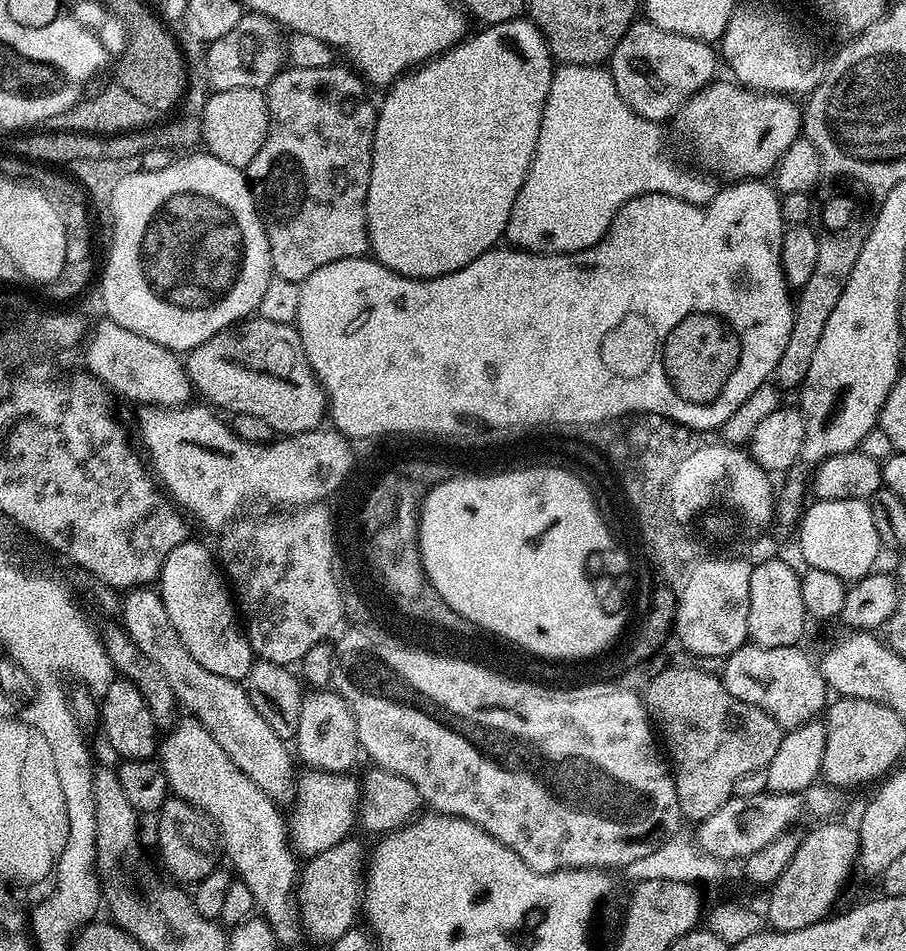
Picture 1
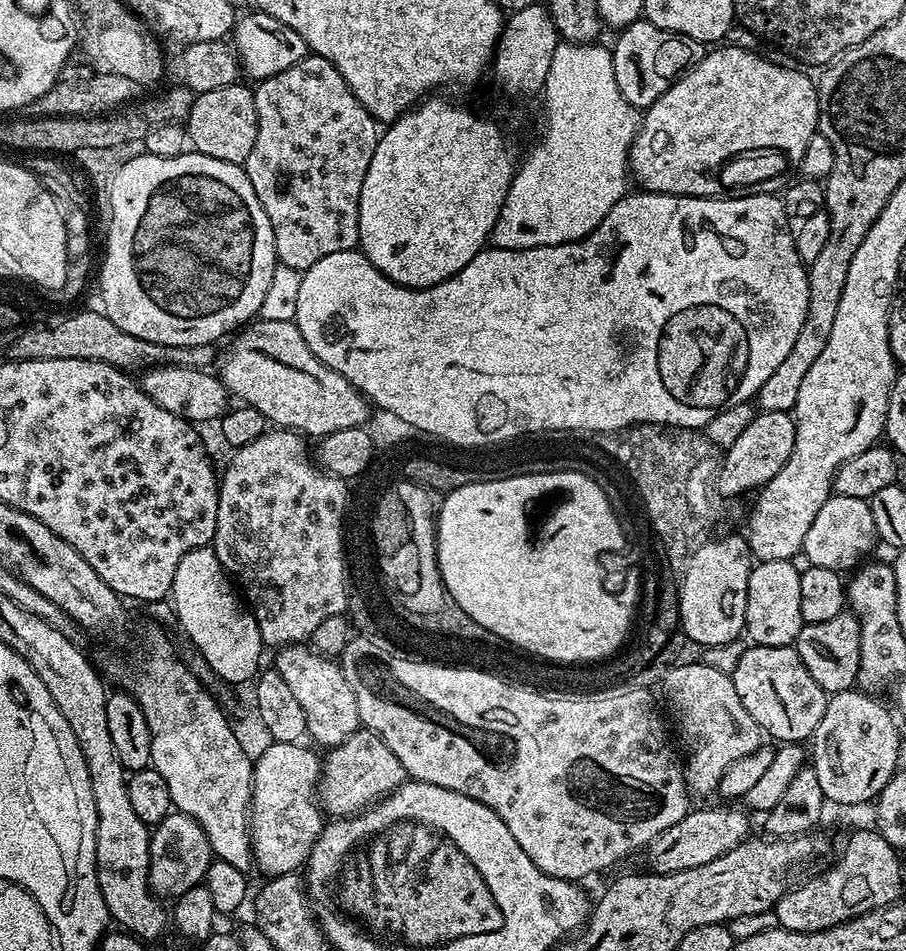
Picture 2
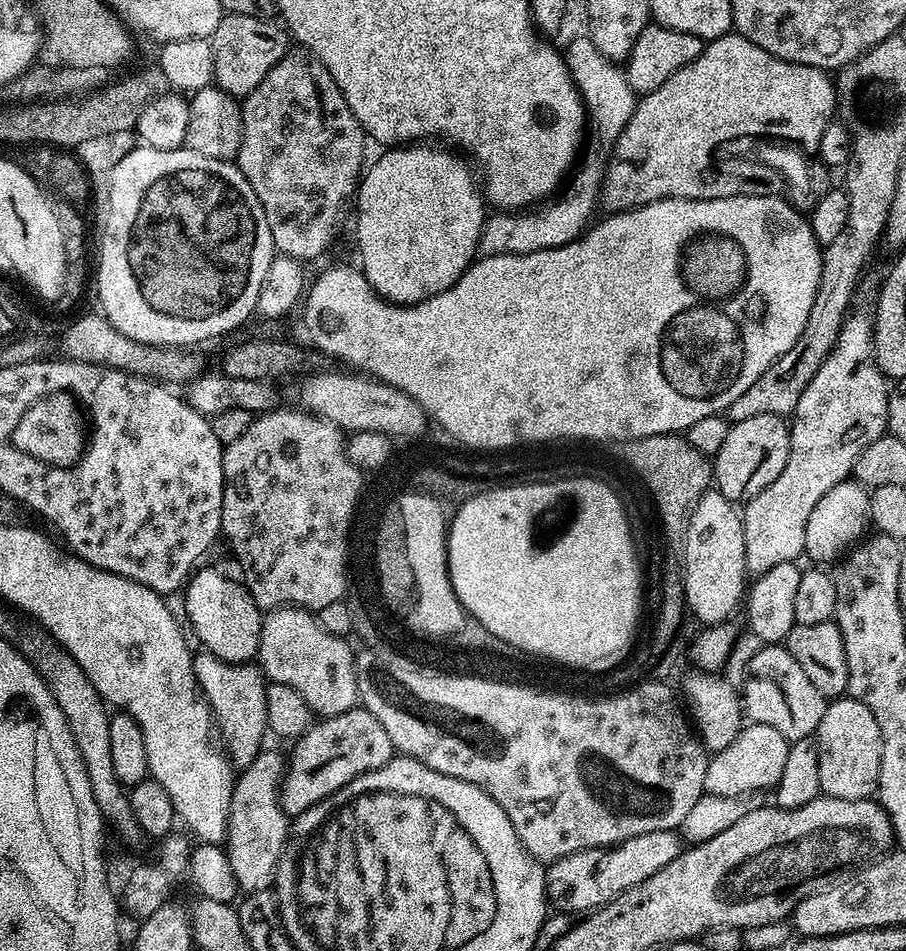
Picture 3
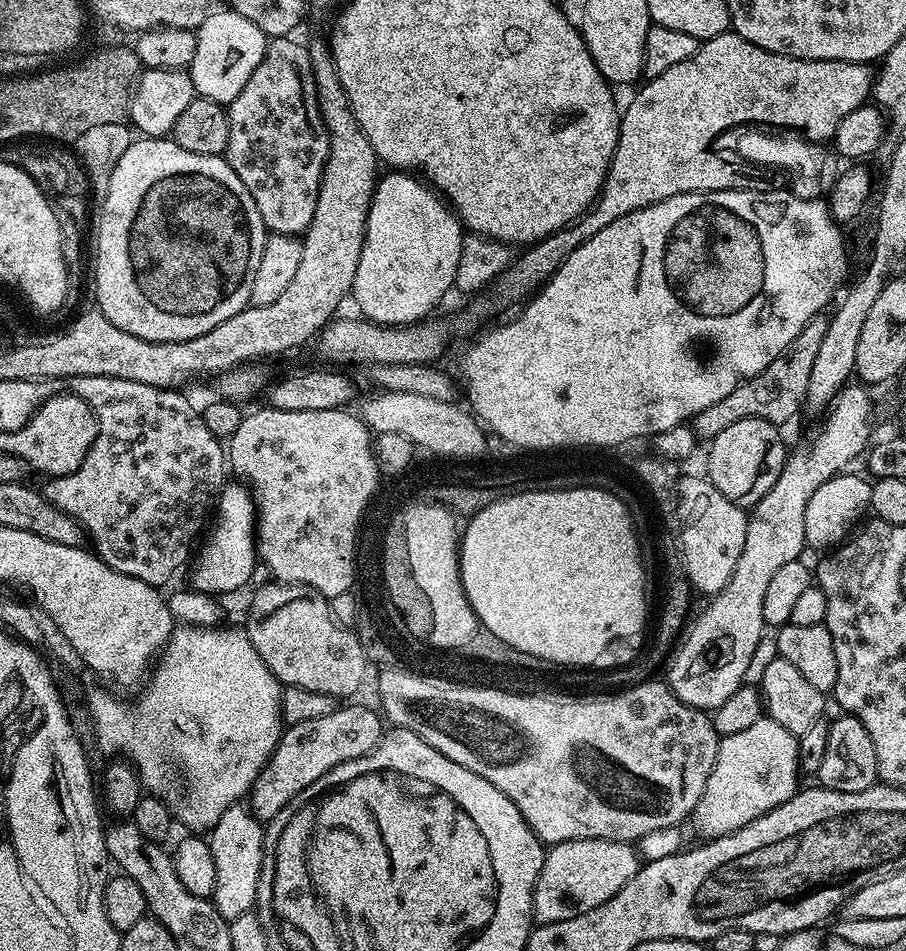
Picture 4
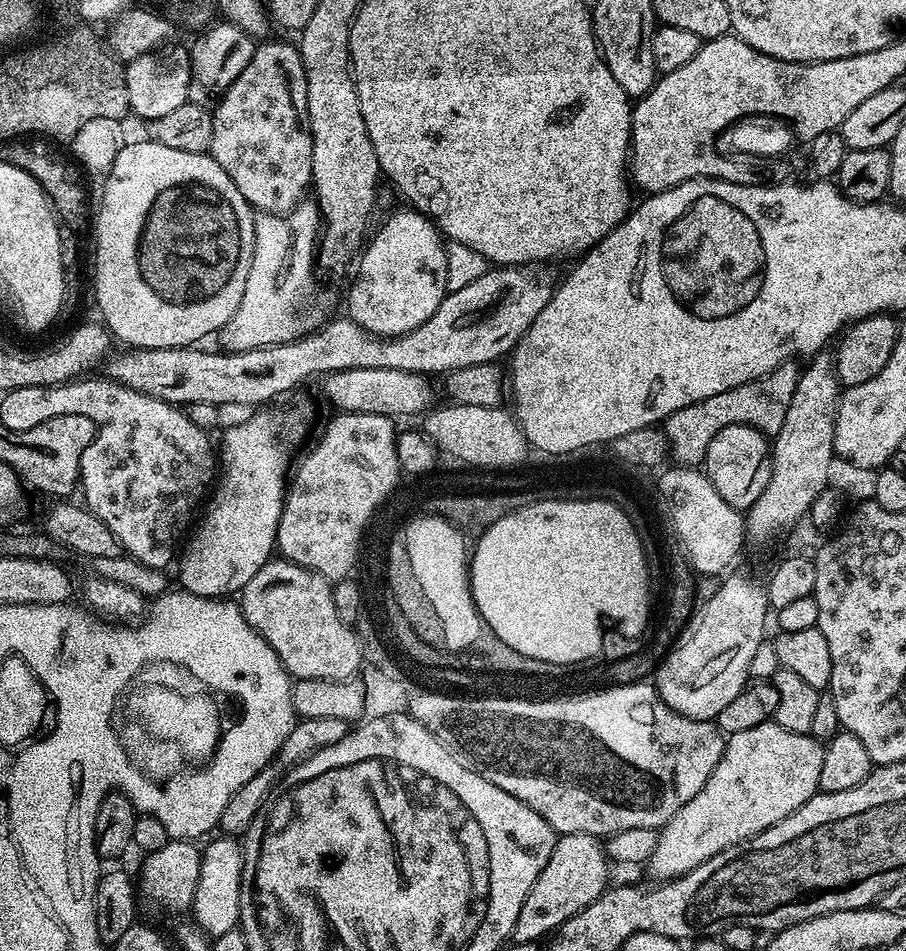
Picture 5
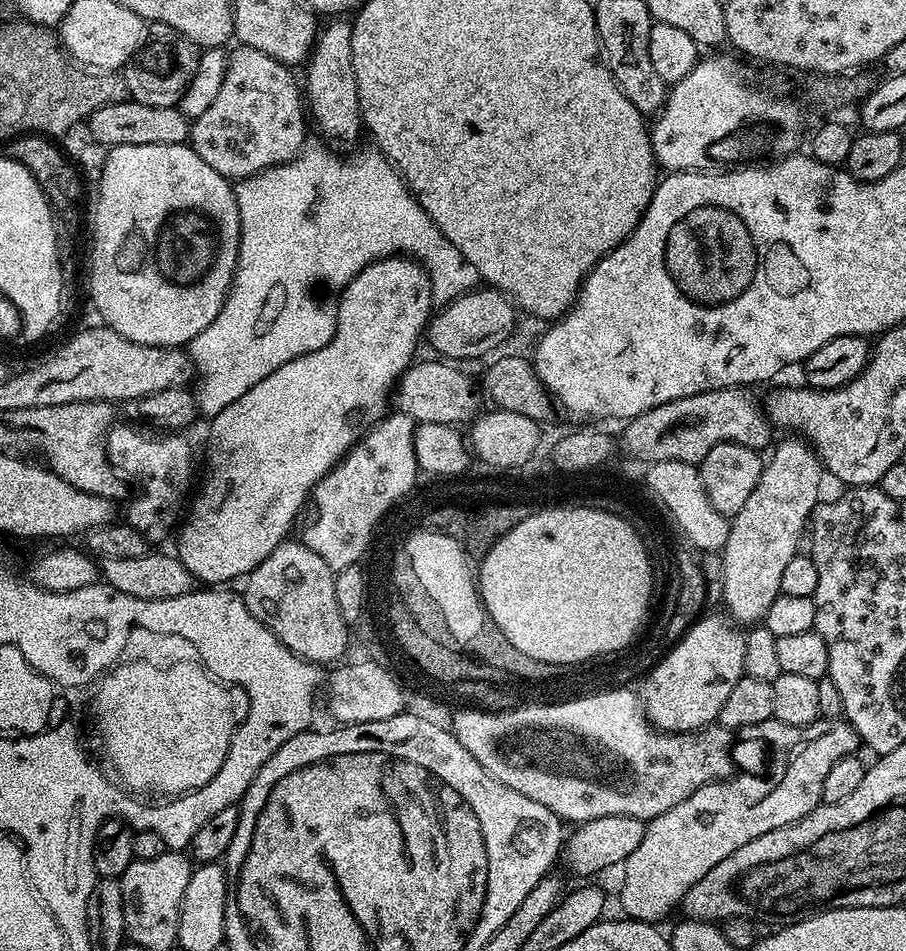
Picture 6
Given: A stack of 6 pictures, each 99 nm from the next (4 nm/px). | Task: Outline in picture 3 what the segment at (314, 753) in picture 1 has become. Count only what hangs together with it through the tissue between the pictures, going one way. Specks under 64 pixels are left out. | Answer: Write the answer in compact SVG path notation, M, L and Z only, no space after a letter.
M295 606L271 609L263 617L260 625L260 650L258 664L265 677L273 684L290 686L306 698L309 708L317 717L337 716L346 714L351 708L357 707L356 694L356 658L354 648L342 636L330 634L320 627L319 619L309 609Z

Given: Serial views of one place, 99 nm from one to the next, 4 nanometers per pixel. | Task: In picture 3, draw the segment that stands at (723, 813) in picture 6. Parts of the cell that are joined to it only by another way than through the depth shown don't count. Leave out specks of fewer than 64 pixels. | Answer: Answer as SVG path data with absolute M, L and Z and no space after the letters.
M745 723L740 732L725 749L717 751L706 766L705 793L709 796L734 798L763 793L763 788L775 789L786 767L789 740L774 726Z

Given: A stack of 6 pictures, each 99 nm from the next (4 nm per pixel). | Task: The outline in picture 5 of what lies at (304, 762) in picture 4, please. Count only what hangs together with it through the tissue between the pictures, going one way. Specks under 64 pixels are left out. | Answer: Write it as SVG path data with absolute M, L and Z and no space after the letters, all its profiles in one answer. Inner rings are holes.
M310 718L297 722L290 730L286 742L282 742L278 753L278 763L267 764L261 772L254 774L254 778L250 778L250 782L246 782L246 786L242 786L242 790L238 790L238 794L234 794L234 798L230 798L226 810L222 810L222 818L218 825L219 831L233 838L243 837L244 831L250 826L250 822L254 822L254 818L269 799L270 793L277 787L282 776L282 769L291 768L293 764L305 760L312 752L322 750L343 739L349 732L349 721L342 718ZM279 764L281 764L281 768L279 768Z

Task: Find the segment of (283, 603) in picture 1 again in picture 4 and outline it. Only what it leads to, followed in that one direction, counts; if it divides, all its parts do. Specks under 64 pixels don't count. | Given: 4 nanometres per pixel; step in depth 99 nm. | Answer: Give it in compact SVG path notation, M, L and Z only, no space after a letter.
M261 406L257 412L248 412L244 420L234 430L234 434L226 444L226 460L240 477L246 481L256 502L256 551L261 565L264 564L272 571L271 579L282 584L305 584L307 588L313 588L325 598L331 598L347 592L348 582L352 580L351 548L353 528L356 527L356 516L360 514L360 509L364 506L364 500L368 498L368 493L372 490L372 485L376 481L376 469L372 462L376 458L374 451L374 436L367 424L360 419L355 411L342 408L331 408L330 410L278 410Z

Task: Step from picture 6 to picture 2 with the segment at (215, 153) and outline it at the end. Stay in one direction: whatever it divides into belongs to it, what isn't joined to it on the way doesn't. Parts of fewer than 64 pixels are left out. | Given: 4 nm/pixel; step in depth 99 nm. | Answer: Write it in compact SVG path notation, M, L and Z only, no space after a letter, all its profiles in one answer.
M315 54L303 56L298 63L290 66L290 70L282 70L282 74L274 74L270 78L259 81L254 88L254 110L258 114L258 136L254 138L254 150L250 150L250 158L246 158L243 170L250 178L250 186L254 186L254 194L258 194L258 202L262 210L266 210L266 218L270 218L270 226L274 230L274 246L276 259L281 264L290 266L299 272L305 272L318 258L326 258L326 254L334 254L342 250L353 250L359 245L358 206L362 194L362 182L366 178L366 170L370 170L370 158L374 158L374 150L378 139L378 122L346 86L342 74L327 60Z

